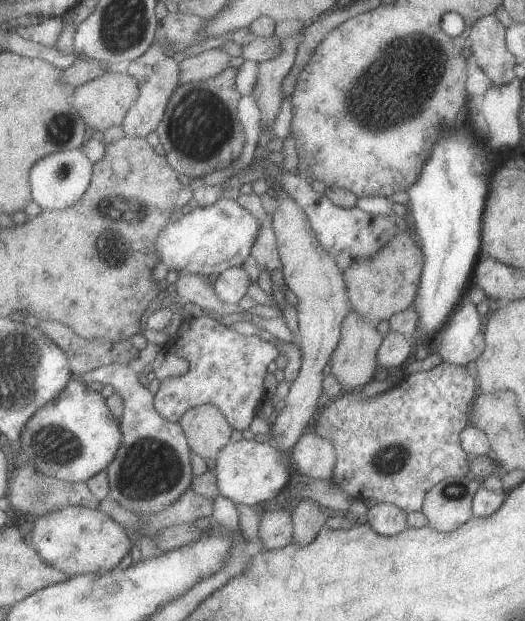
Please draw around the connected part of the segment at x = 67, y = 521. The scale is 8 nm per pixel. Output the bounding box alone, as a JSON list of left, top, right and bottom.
[30,505,135,578]

